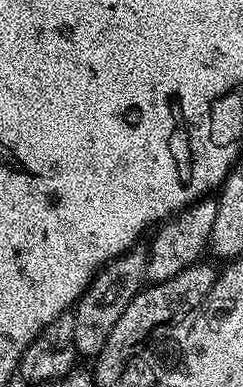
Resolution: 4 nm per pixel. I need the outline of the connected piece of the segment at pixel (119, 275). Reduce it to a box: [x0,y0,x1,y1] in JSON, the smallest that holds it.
[74,247,148,359]

